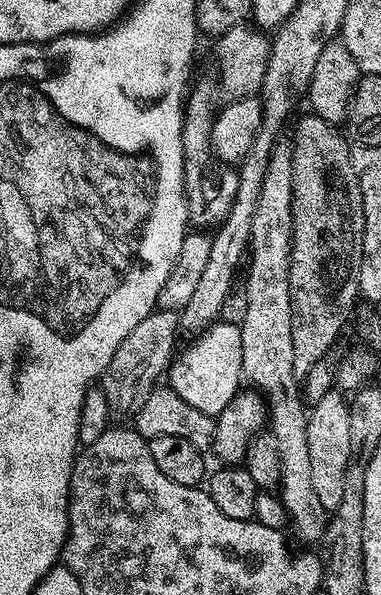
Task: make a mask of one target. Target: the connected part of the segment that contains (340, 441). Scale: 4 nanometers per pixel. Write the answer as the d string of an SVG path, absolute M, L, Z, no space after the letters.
M334 388L329 393L323 395L318 402L312 403L308 411L307 420L307 449L311 455L311 480L315 487L315 493L319 496L319 504L327 512L332 512L339 508L343 500L343 487L347 481L347 464L351 460L351 412L346 395L340 389Z

